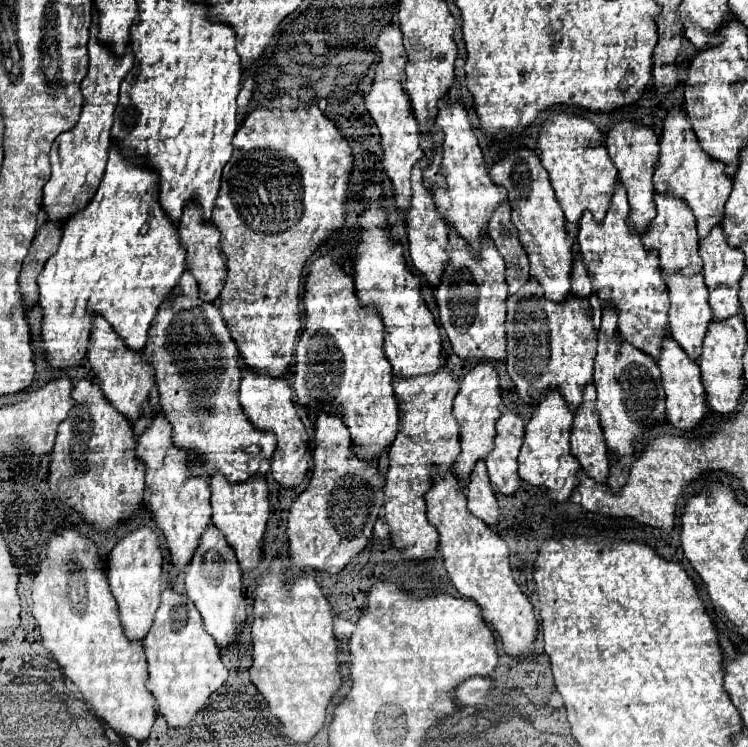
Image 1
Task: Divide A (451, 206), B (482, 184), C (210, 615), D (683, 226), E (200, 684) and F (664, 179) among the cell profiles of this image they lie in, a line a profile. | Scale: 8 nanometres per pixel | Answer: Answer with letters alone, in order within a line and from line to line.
A B
C
D
E
F

